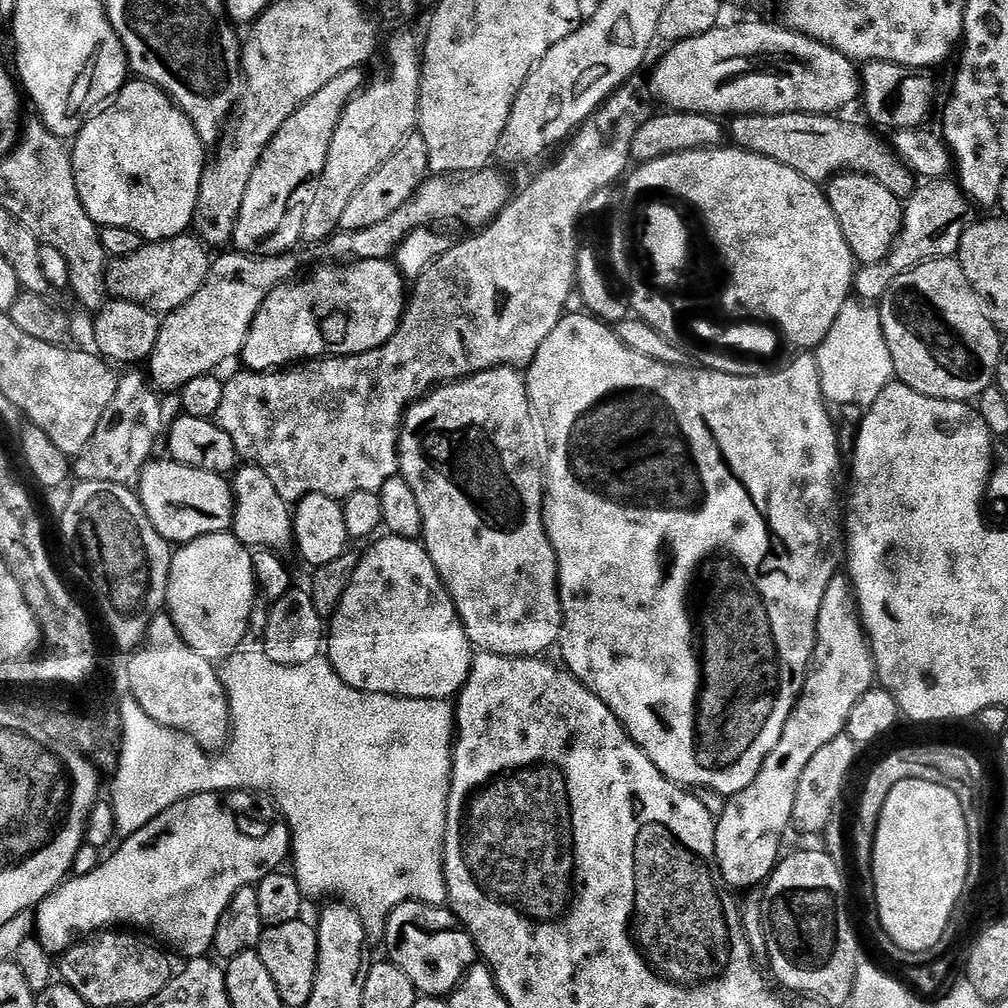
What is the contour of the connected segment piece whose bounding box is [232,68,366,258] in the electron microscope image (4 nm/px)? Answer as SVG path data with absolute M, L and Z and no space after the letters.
M351 68L338 78L326 82L314 98L310 98L302 107L290 118L286 118L286 126L274 134L270 146L262 154L258 166L254 166L254 174L250 174L250 186L246 186L246 198L242 198L242 210L238 214L238 222L234 226L232 244L235 251L253 258L263 256L282 256L293 251L295 244L301 243L300 225L295 219L288 220L288 203L292 200L292 195L313 178L319 177L320 172L326 166L326 154L330 154L330 142L334 138L334 130L338 130L338 122L346 110L348 103L365 87L363 71L360 68Z

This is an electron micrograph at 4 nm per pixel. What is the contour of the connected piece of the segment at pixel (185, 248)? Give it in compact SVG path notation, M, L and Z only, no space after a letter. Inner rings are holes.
M195 235L175 236L172 240L154 240L145 243L138 254L115 258L104 269L104 286L113 300L134 302L157 314L178 310L206 282L210 271L210 252Z

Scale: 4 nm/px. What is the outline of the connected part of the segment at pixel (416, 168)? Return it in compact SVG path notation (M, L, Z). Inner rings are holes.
M419 131L411 132L402 146L398 146L398 150L394 150L394 154L390 154L390 158L386 158L386 162L382 162L382 166L378 166L378 170L374 170L374 174L370 174L362 186L358 186L354 198L350 198L342 214L340 231L366 230L377 222L386 222L390 214L395 214L401 206L410 202L412 195L424 185L429 176L430 154L426 154L426 138L422 138Z

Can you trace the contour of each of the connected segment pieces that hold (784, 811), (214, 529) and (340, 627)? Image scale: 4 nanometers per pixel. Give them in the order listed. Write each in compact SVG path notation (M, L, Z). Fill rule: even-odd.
M838 574L830 586L826 586L822 610L818 610L816 649L810 671L790 718L786 718L780 745L774 746L762 770L746 790L727 797L722 814L715 821L716 866L729 889L763 885L776 869L782 856L780 843L792 824L794 794L798 794L802 770L806 770L810 758L814 758L822 746L845 735L854 702L858 702L873 684L872 650L868 647L856 606L856 593L847 575Z
M171 458L163 459L149 463L138 477L140 501L158 534L162 534L162 538L169 544L179 546L206 534L229 531L236 519L233 485L225 477L210 470L194 470Z
M391 534L381 535L372 546L373 548L364 557L361 555L357 559L352 581L348 583L348 589L338 606L335 616L331 617L330 627L326 632L327 660L334 666L334 670L342 678L342 682L354 686L354 690L386 694L387 696L405 696L411 700L451 701L453 698L459 697L460 691L468 683L472 673L474 649L472 643L468 640L468 635L464 629L464 624L460 620L460 615L456 613L454 602L450 598L448 591L444 588L444 583L440 580L440 575L430 558L430 554L424 549L424 545L420 540L407 540L401 536Z

